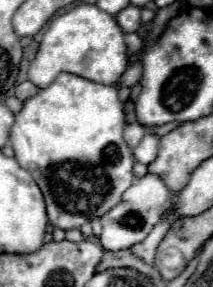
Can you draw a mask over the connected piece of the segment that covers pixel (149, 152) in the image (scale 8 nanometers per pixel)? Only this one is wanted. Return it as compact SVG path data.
M146 135L140 145L134 149L134 157L136 161L140 163L152 163L152 159L156 159L156 151L158 151L158 143L160 143L160 137L158 135Z

